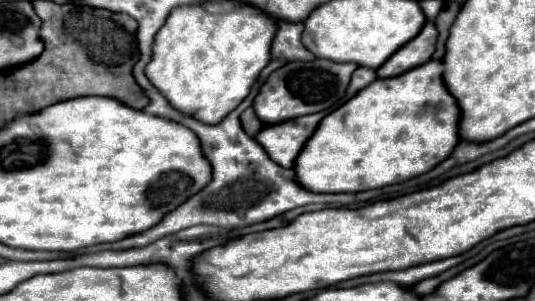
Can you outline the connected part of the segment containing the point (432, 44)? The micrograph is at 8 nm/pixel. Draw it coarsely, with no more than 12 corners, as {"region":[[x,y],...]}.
{"region":[[428,20],[378,68],[380,78],[398,76],[428,62],[436,50],[436,24]]}

